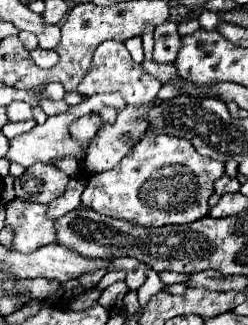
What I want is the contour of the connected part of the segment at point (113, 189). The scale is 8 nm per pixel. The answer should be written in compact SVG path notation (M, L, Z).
M148 133L130 149L120 165L102 173L84 175L86 189L82 203L102 215L142 227L184 225L208 213L208 197L214 193L212 185L220 175L224 175L224 163L202 157L188 139Z

